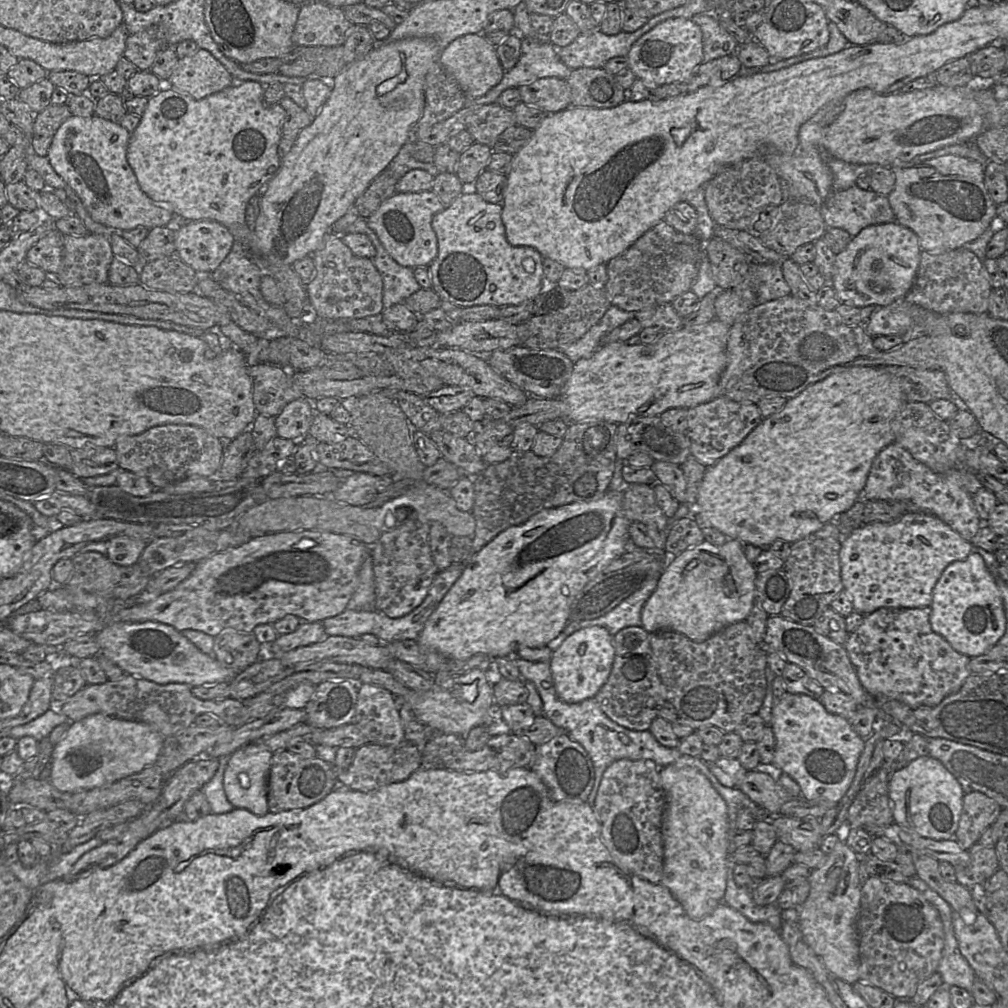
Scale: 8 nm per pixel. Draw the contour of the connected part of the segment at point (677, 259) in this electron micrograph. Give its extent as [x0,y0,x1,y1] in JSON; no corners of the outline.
[605,219,704,312]

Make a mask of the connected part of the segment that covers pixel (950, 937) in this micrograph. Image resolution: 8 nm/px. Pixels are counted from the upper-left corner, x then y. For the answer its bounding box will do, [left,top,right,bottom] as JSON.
[907,877,976,992]

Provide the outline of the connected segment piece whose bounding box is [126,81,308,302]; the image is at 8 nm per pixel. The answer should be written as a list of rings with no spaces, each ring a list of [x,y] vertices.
[[[255,81],[236,82],[234,85],[223,89],[220,92],[209,95],[203,99],[196,100],[187,94],[180,93],[173,89],[158,92],[149,97],[144,113],[140,117],[140,122],[136,129],[131,133],[127,146],[127,162],[132,168],[138,184],[142,191],[155,202],[167,202],[172,205],[175,217],[182,217],[184,220],[213,220],[225,226],[232,234],[235,240],[239,241],[248,253],[248,259],[255,263],[263,275],[273,277],[282,289],[285,299],[299,298],[301,301],[307,301],[307,283],[293,270],[291,265],[285,263],[272,264],[266,260],[258,250],[258,240],[245,221],[246,207],[249,200],[257,195],[263,184],[267,184],[280,168],[281,159],[278,155],[278,145],[282,138],[282,124],[285,117],[285,111],[278,104],[269,105],[264,100],[264,86]]]

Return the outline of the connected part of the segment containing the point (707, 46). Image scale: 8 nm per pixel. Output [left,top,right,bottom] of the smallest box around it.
[691,13,738,63]

